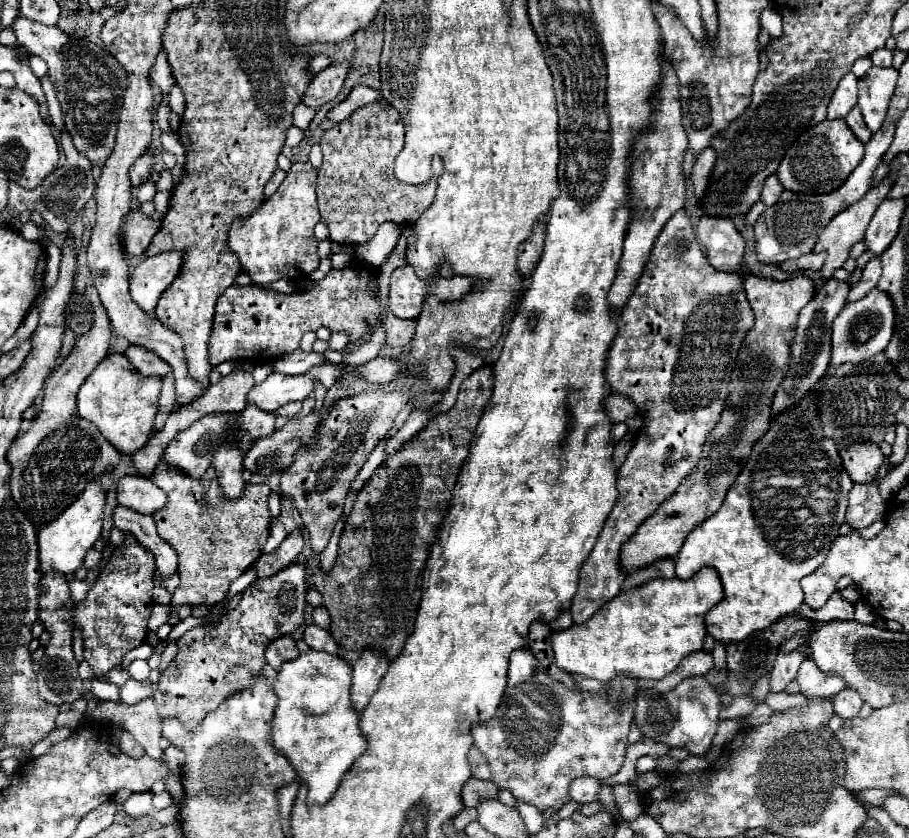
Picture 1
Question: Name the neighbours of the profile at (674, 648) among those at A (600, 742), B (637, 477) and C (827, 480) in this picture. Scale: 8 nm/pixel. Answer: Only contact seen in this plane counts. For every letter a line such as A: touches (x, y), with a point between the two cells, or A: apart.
A: touches (622, 676)
B: touches (598, 609)
C: touches (721, 585)

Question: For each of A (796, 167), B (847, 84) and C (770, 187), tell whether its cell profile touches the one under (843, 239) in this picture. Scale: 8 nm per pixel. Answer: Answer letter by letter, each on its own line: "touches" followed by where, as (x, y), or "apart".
A: apart
B: apart
C: apart

